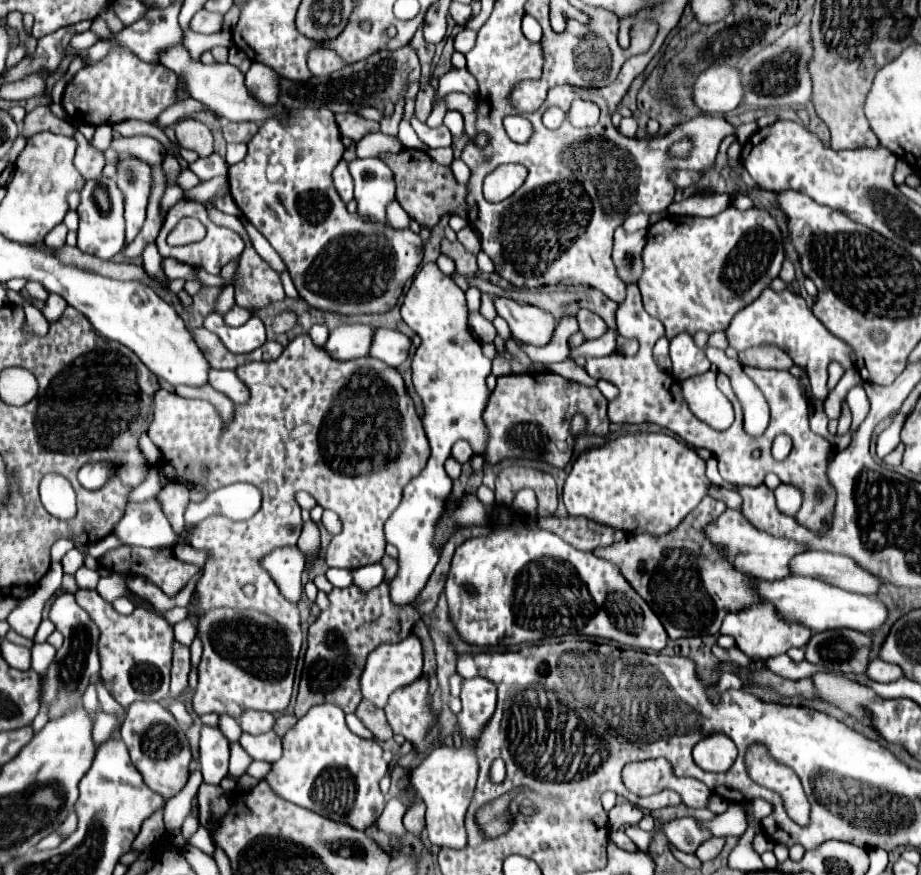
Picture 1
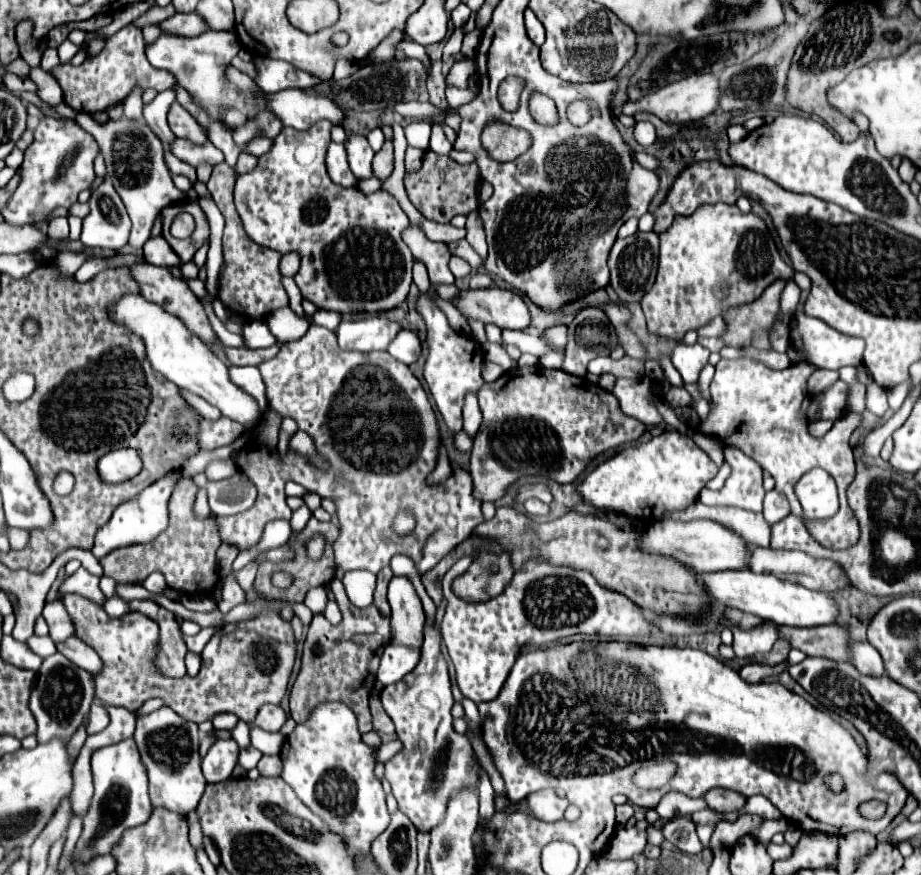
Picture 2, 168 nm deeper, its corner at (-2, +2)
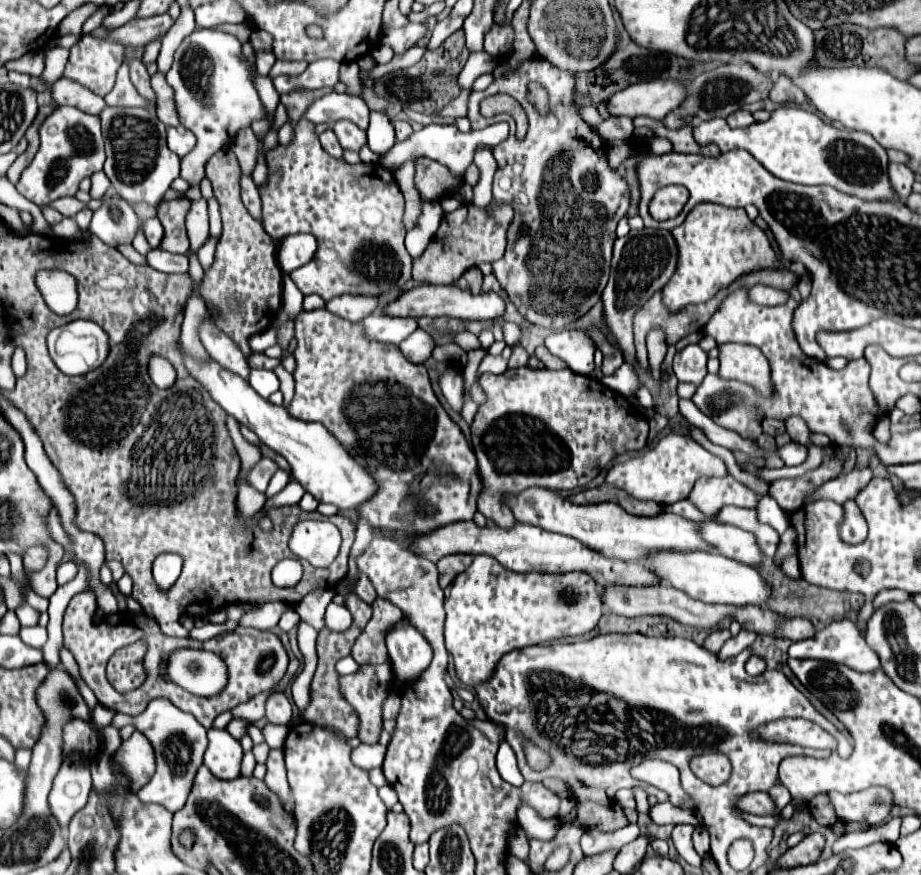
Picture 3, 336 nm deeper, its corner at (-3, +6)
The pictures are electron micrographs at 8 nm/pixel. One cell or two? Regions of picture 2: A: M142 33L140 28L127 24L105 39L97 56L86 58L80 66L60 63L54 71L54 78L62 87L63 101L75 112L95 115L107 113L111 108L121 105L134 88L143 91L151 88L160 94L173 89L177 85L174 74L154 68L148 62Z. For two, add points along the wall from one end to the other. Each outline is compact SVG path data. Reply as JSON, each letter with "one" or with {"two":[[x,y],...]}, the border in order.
{"A":"one"}

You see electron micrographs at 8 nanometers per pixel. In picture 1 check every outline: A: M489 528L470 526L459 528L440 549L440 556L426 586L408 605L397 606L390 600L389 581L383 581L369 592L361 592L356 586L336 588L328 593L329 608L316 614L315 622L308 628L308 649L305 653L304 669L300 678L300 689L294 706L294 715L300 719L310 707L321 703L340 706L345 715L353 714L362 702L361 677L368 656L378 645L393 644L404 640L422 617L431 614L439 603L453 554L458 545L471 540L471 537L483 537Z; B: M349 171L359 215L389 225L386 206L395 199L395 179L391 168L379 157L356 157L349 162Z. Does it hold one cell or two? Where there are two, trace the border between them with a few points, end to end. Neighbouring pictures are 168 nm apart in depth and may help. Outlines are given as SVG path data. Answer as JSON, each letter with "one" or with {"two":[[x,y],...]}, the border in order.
{"A":"one","B":"one"}

